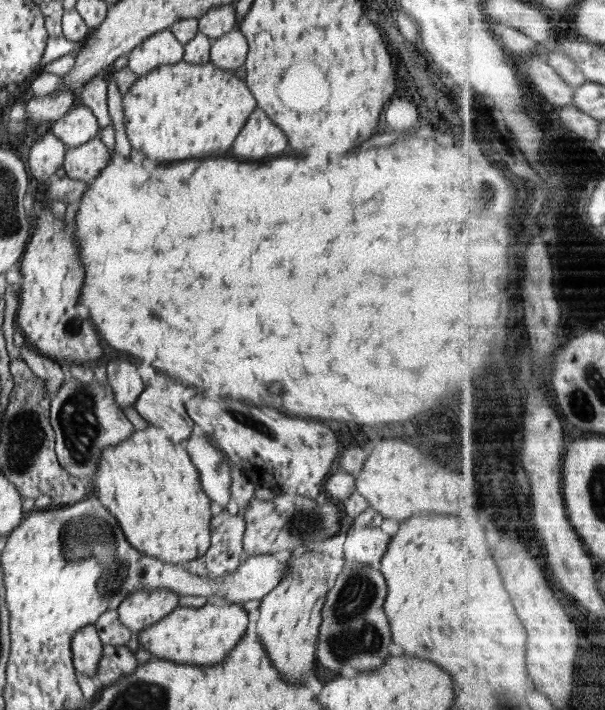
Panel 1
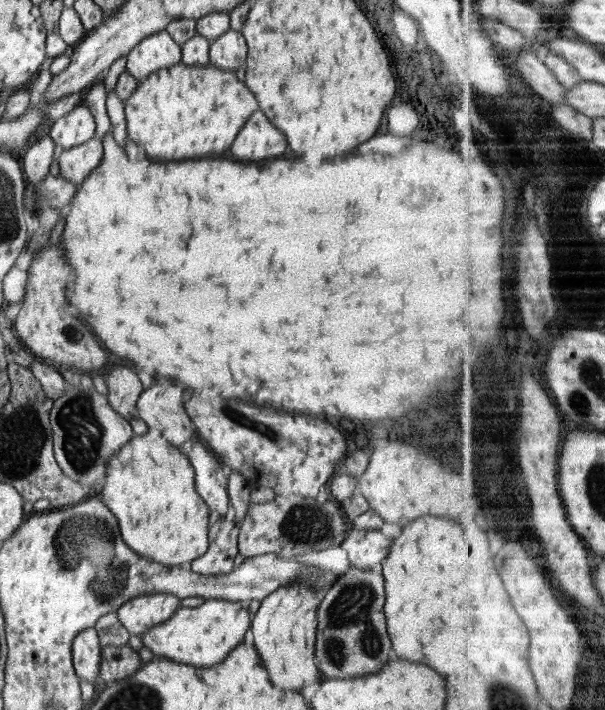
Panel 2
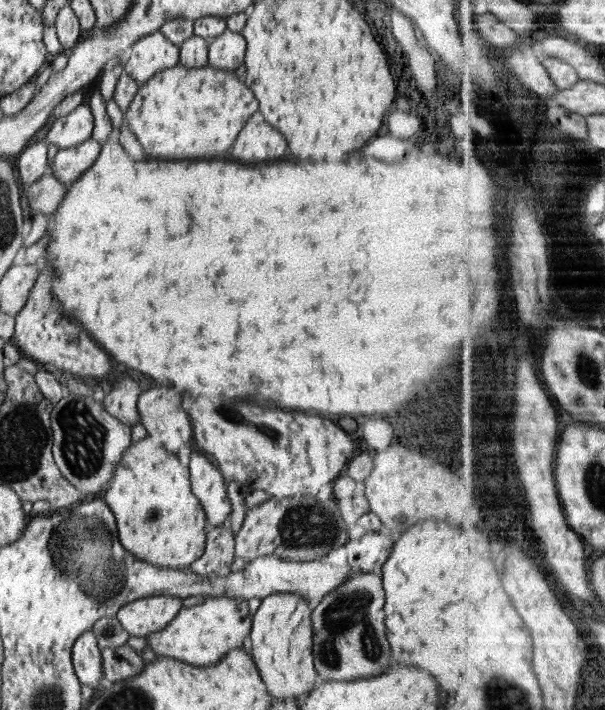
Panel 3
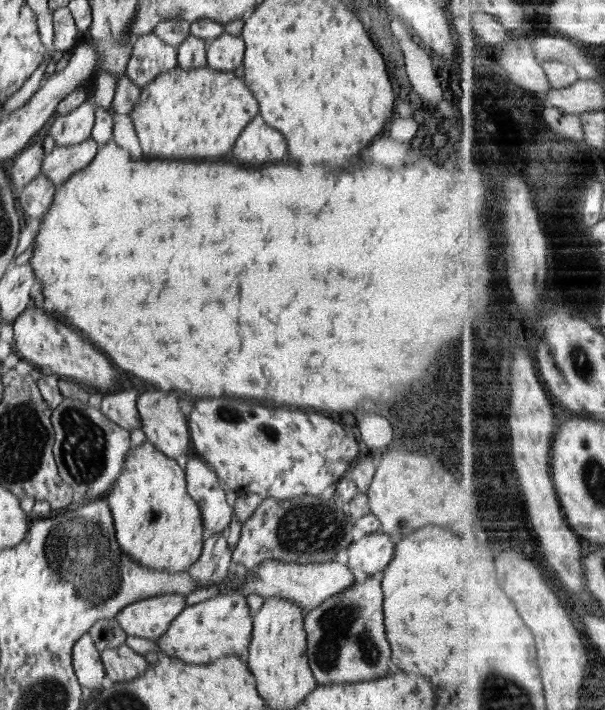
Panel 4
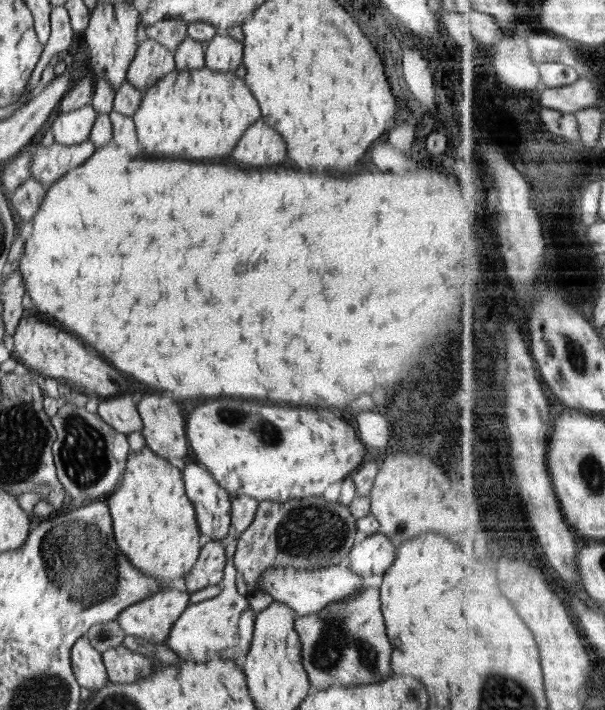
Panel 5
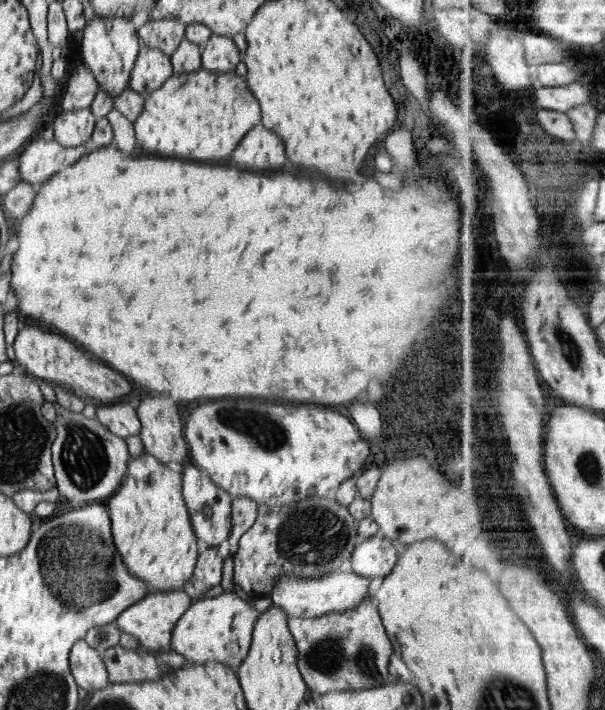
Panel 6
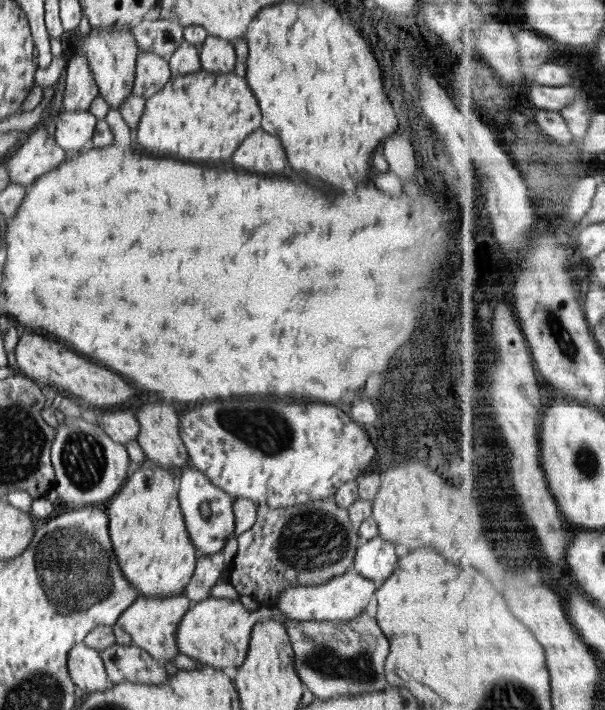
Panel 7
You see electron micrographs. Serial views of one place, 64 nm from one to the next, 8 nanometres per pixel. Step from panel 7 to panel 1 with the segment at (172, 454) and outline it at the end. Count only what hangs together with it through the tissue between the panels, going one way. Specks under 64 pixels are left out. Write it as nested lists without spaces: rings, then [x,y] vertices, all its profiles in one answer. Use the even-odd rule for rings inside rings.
[[[158,376],[150,380],[136,400],[135,409],[150,424],[159,426],[175,442],[184,443],[194,430],[194,422],[182,400],[184,388],[174,378]]]

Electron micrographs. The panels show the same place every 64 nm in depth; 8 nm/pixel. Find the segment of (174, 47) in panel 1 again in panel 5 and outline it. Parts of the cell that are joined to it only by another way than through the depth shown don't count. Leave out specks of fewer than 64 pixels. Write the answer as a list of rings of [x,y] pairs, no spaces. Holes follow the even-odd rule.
[[[148,37],[137,42],[137,49],[136,58],[128,68],[127,81],[144,94],[160,78],[176,69],[174,53]]]

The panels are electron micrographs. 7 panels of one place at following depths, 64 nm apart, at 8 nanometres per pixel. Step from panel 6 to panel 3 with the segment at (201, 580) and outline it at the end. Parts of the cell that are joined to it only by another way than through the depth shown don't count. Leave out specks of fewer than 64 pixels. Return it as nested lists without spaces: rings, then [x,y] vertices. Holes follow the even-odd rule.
[[[218,525],[207,531],[203,554],[188,567],[202,577],[224,577],[234,569],[234,549],[235,538],[232,529],[230,530],[230,526]]]

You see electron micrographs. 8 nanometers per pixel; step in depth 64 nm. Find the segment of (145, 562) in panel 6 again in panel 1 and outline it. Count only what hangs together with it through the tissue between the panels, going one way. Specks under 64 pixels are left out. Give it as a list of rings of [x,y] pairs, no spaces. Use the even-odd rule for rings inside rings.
[[[149,424],[144,430],[134,430],[125,441],[104,449],[99,460],[99,468],[100,470],[96,472],[96,478],[94,478],[94,484],[92,485],[95,488],[94,495],[106,507],[106,510],[116,517],[125,538],[138,552],[164,562],[185,564],[202,556],[209,549],[211,545],[211,518],[216,512],[216,508],[200,486],[200,474],[198,474],[196,466],[191,461],[184,443],[175,443],[159,426]]]

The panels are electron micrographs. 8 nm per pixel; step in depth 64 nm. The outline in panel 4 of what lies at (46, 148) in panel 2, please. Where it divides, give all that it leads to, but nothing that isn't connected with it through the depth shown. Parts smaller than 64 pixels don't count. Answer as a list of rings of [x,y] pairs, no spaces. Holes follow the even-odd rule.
[[[34,144],[14,157],[12,168],[8,170],[14,193],[17,193],[20,188],[24,188],[28,182],[41,173],[43,156],[42,146]]]

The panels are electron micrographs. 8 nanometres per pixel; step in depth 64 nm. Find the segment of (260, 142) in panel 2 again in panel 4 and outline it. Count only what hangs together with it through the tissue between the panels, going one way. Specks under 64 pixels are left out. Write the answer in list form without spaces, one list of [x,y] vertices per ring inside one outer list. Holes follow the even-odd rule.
[[[256,116],[252,122],[248,122],[246,130],[236,140],[232,154],[238,160],[250,162],[250,164],[262,164],[262,162],[274,162],[282,160],[286,156],[286,140],[284,136],[266,126],[260,116]]]

